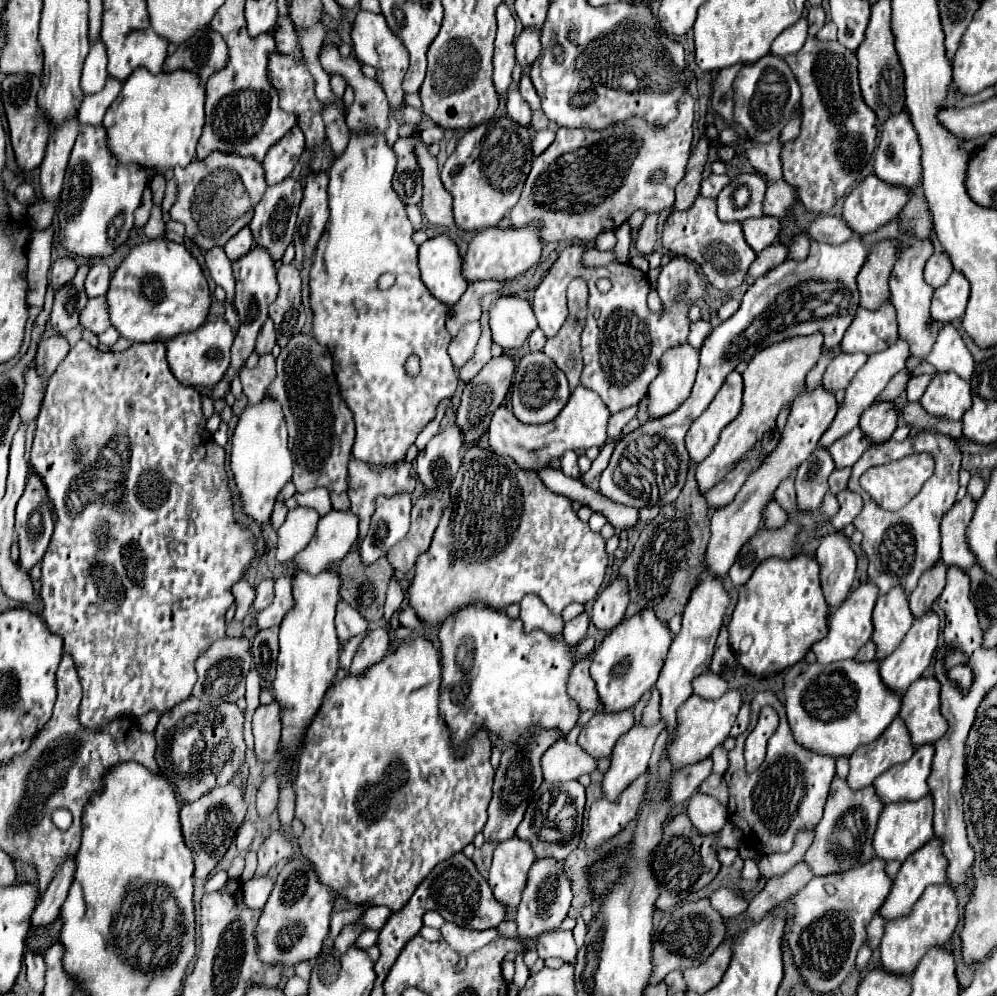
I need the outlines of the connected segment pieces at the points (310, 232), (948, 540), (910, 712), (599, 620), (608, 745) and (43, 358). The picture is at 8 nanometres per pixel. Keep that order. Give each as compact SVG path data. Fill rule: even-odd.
M311 174L307 178L307 186L303 192L299 216L297 216L297 232L293 236L293 246L297 250L295 260L301 264L305 258L311 258L315 246L325 230L329 208L327 208L327 174Z
M965 496L961 502L955 502L951 506L951 510L943 516L943 522L941 522L941 558L943 558L943 564L947 564L947 566L957 564L959 568L965 568L965 570L969 570L975 564L975 556L969 550L967 538L965 538L967 526L975 514L975 506L977 506L975 500L971 496Z
M919 678L901 696L901 712L913 746L933 744L947 732L947 720L941 714L939 682L935 678Z
M617 578L603 592L599 592L599 596L593 604L591 622L599 630L611 630L623 620L627 604L629 604L627 584L625 584L625 580Z
M631 710L607 714L595 714L579 734L579 746L591 754L593 758L609 758L613 746L621 734L625 734L635 724L635 716Z
M51 336L51 338L43 338L37 346L37 368L41 372L41 378L47 380L53 376L53 372L57 370L57 366L63 362L63 358L69 352L69 342L63 336Z

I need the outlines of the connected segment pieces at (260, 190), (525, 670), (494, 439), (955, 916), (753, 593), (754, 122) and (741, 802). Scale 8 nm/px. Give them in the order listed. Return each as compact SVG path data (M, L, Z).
M213 152L203 162L193 160L187 168L175 168L175 180L177 202L171 206L169 214L173 220L183 222L187 236L205 250L225 246L245 228L253 218L253 208L267 190L261 162L243 156L227 156L223 152Z
M469 606L447 618L439 628L441 642L441 688L439 688L439 710L441 718L449 728L449 736L457 756L465 754L467 740L477 730L487 730L489 734L501 738L505 744L519 742L531 728L539 730L559 730L567 734L577 718L579 704L567 694L567 676L573 668L573 646L565 640L557 640L541 630L531 634L523 632L521 620L511 620L505 612L497 612L485 606Z
M577 386L571 392L569 402L559 412L559 416L547 424L523 424L515 418L511 410L505 406L499 406L493 414L491 426L489 426L489 448L499 456L509 456L515 460L515 464L527 472L539 472L547 466L551 466L553 460L559 460L567 450L579 450L579 448L591 448L591 446L603 446L607 440L607 420L609 410L601 402L601 398L587 388Z
M949 884L929 886L913 906L913 912L909 916L901 916L885 924L885 936L879 946L883 968L891 974L901 974L909 978L929 948L949 944L957 928L957 922L959 922L959 912L953 888Z
M805 554L789 560L769 558L755 568L749 582L739 590L739 602L727 626L729 642L749 674L777 674L803 660L807 650L827 635L828 616L815 558Z
M765 54L751 66L743 66L733 82L735 88L735 118L737 124L749 134L751 140L769 142L781 134L783 126L789 122L793 108L799 104L799 84L789 68L789 64L775 54Z
M759 692L751 702L751 716L757 716L763 706L773 706L779 714L779 728L769 740L765 762L751 774L743 772L743 742L747 738L747 732L743 732L737 738L737 746L729 752L729 768L723 778L729 788L729 820L759 854L775 854L789 852L799 830L809 830L819 824L829 784L835 776L835 758L813 754L793 740L785 706L777 700L775 692Z

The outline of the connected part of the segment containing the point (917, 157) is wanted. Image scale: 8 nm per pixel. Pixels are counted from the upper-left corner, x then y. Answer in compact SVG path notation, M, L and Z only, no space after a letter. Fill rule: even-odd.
M901 112L901 116L893 116L893 120L887 120L883 124L881 140L875 150L875 176L891 186L899 186L905 190L913 190L917 182L921 182L921 148L917 132L909 120L907 112Z

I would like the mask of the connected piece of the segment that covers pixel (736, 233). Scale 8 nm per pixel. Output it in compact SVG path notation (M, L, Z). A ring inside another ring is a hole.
M697 196L693 206L683 212L671 212L663 228L663 246L673 254L683 254L695 262L711 286L719 290L739 288L745 280L749 264L755 260L755 252L743 240L739 222L721 222L717 218L715 198Z

